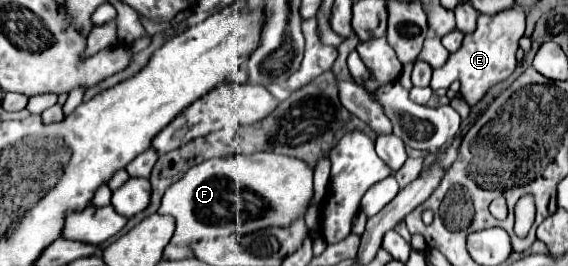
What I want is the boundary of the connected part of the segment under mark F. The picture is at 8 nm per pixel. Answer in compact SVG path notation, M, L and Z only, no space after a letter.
M269 152L205 160L165 190L159 212L175 218L177 228L171 242L179 246L205 238L249 234L265 226L287 226L293 218L305 214L313 196L311 172L311 166L299 158Z

